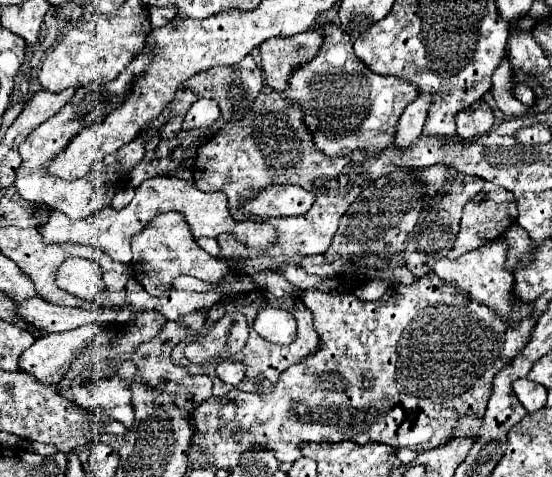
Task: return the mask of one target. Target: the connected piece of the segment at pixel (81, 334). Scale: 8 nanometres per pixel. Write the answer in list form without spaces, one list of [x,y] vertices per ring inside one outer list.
[[[85,324],[85,326],[79,326],[75,330],[67,330],[67,332],[53,332],[53,334],[47,334],[47,336],[41,336],[33,342],[33,346],[29,346],[23,354],[21,354],[21,364],[19,368],[33,374],[37,380],[41,380],[43,384],[55,384],[59,382],[69,370],[71,370],[71,364],[73,360],[77,360],[85,348],[91,344],[93,336],[103,328],[105,324]]]

